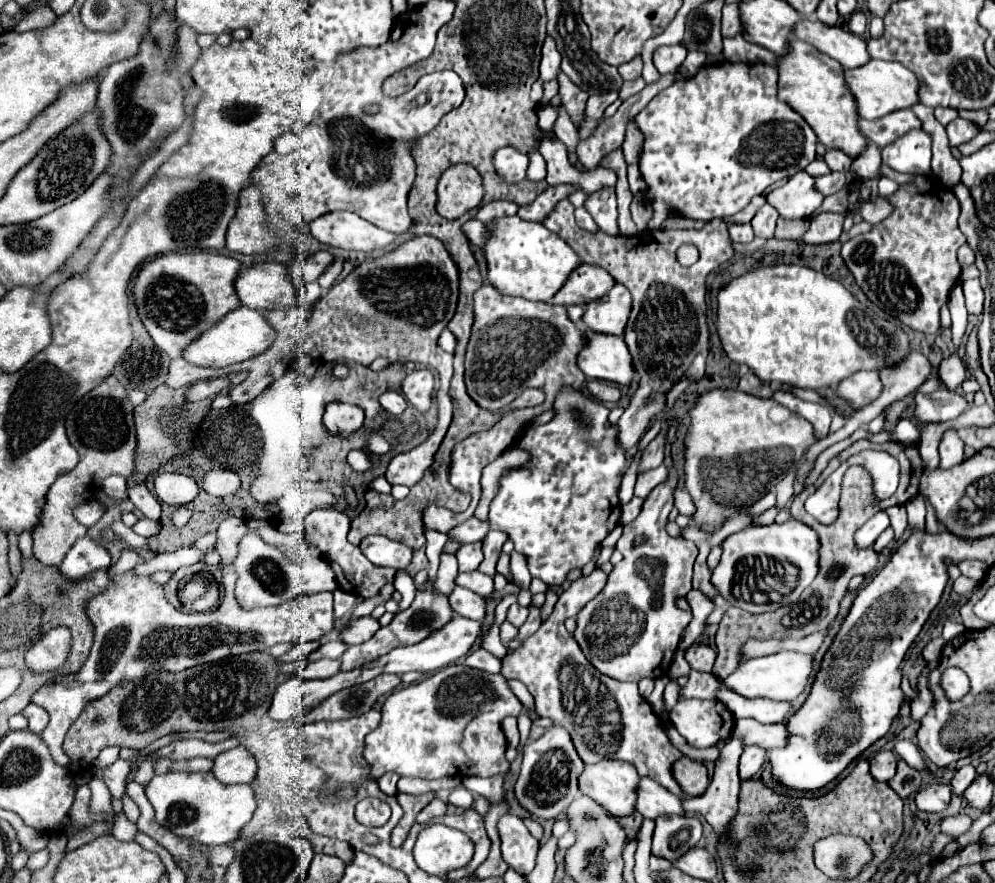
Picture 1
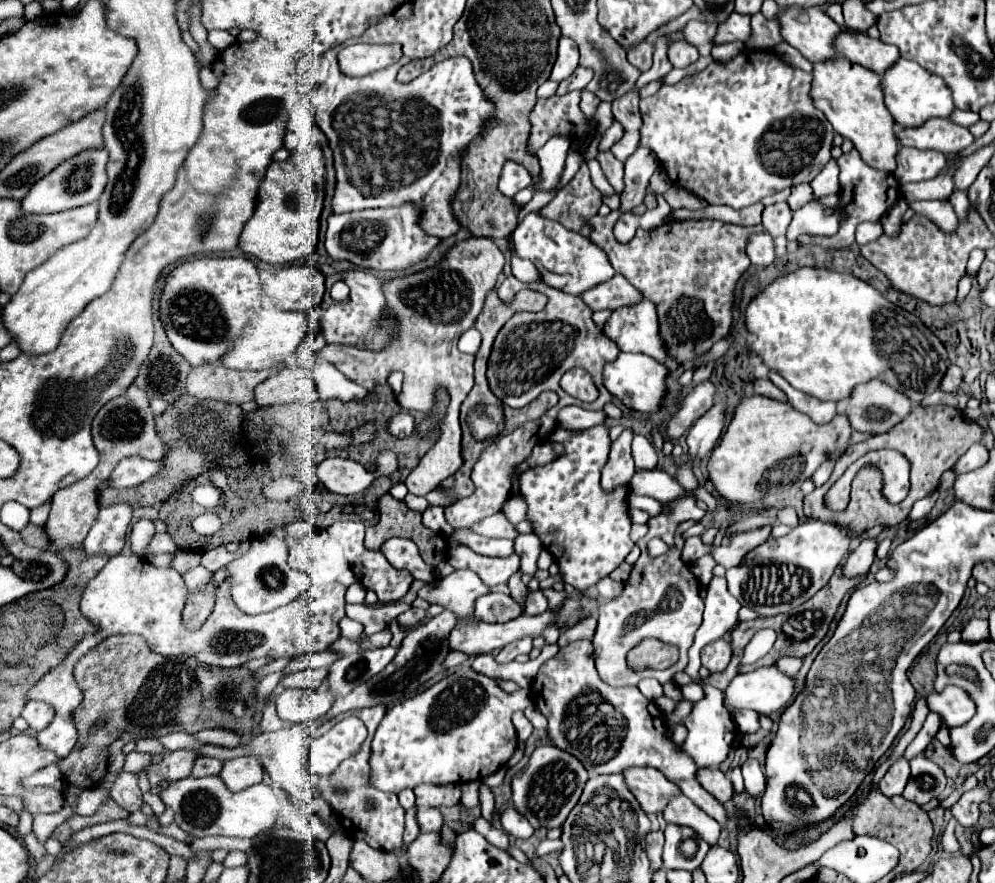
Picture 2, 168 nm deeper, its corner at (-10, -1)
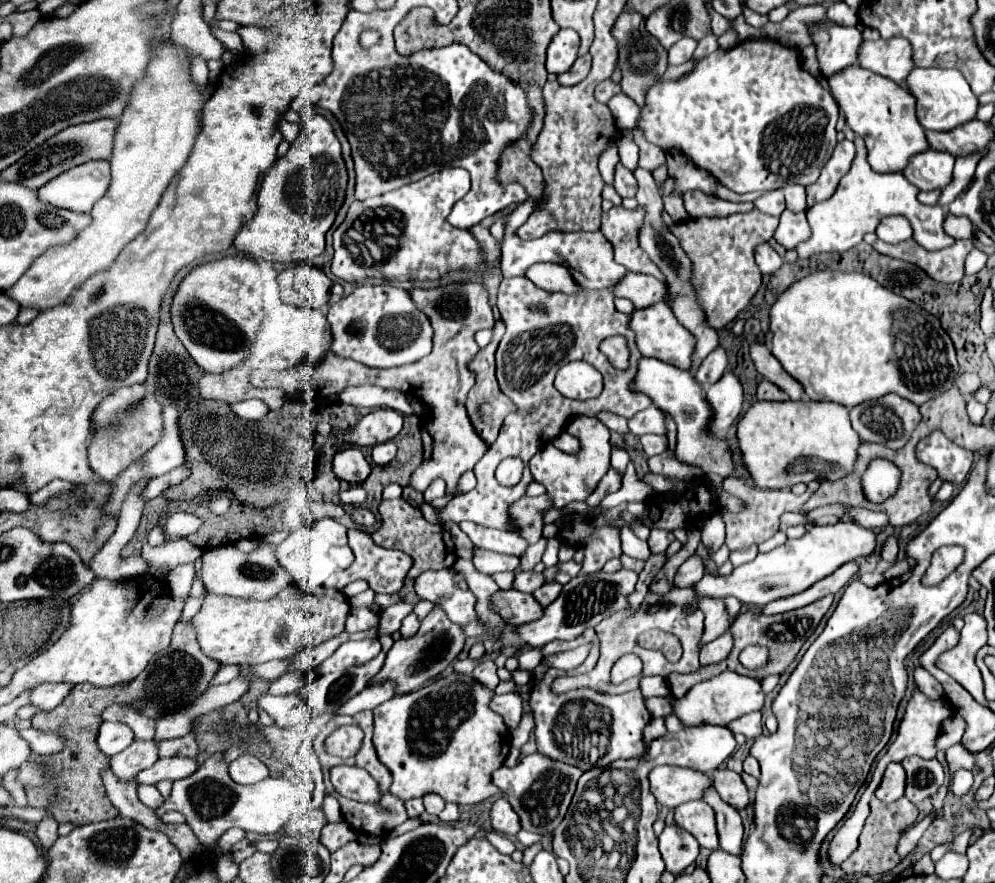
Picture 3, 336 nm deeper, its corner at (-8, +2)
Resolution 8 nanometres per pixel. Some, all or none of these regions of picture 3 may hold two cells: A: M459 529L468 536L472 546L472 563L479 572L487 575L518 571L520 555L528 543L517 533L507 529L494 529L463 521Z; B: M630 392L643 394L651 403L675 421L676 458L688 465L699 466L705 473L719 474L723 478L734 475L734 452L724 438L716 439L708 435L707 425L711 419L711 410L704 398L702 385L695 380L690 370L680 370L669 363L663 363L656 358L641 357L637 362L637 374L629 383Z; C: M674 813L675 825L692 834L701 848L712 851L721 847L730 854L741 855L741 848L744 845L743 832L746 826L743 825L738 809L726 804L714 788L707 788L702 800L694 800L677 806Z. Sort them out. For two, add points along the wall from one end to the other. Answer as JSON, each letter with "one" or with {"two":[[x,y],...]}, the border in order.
{"A":{"two":[[474,546],[497,551],[519,557]]},"B":"one","C":{"two":[[701,801],[704,801],[713,811],[717,839],[720,846]]}}

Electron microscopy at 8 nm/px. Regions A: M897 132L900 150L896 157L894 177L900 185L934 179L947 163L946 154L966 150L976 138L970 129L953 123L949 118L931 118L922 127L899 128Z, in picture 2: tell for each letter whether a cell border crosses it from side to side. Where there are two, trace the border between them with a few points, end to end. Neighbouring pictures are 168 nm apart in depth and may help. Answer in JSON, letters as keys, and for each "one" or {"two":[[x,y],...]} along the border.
{"A":{"two":[[900,146],[907,145],[922,149],[933,149],[945,154]]}}

